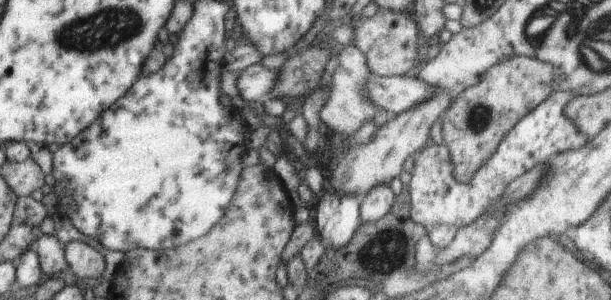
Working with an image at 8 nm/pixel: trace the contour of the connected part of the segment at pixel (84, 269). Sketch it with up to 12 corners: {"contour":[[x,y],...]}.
{"contour":[[84,241],[64,245],[67,264],[80,282],[96,283],[105,269],[102,251]]}

